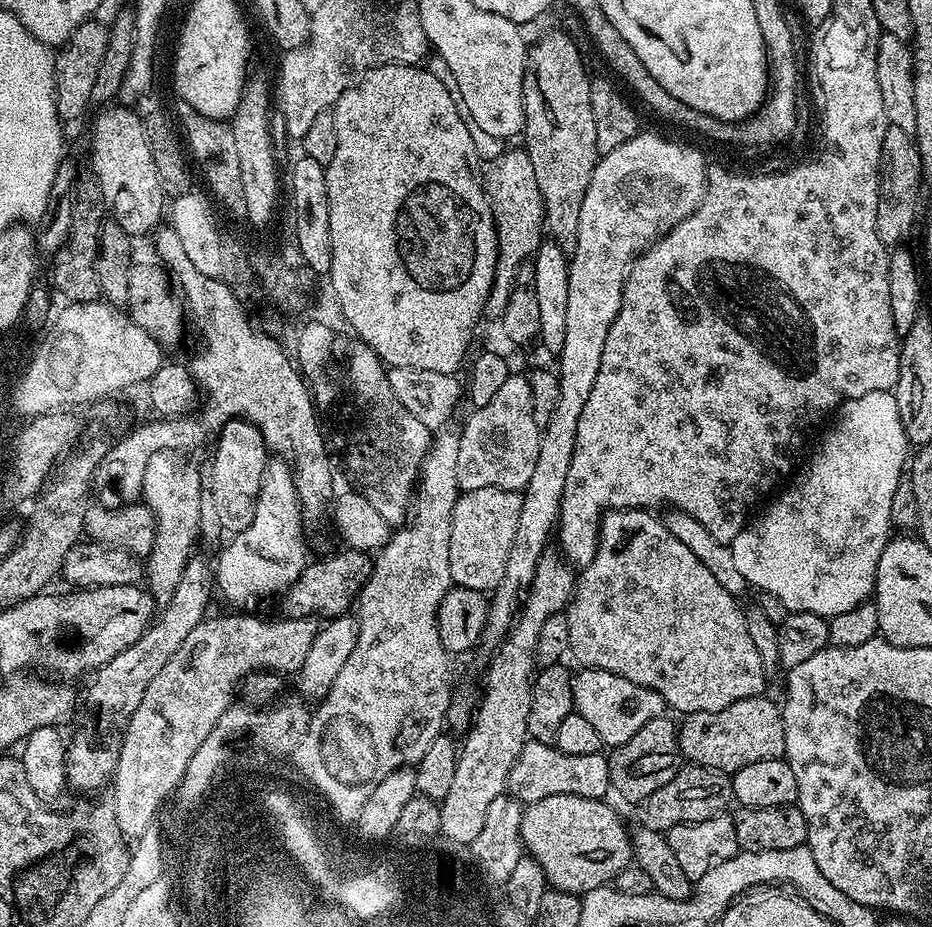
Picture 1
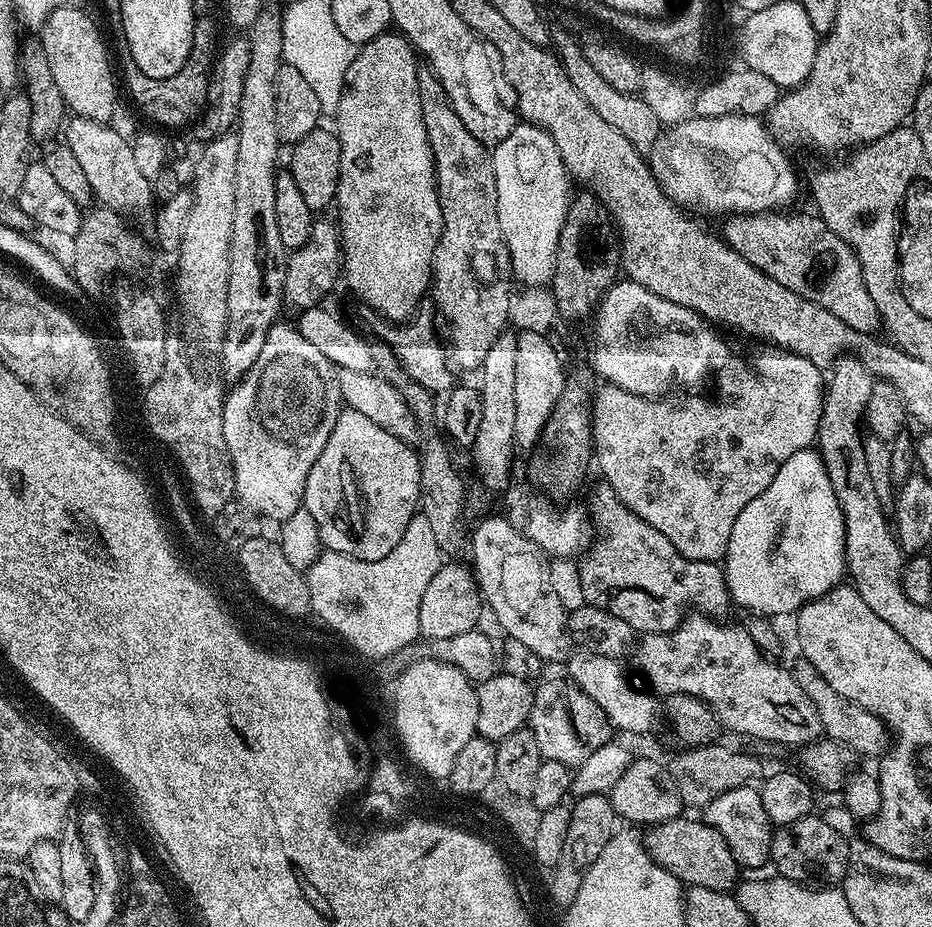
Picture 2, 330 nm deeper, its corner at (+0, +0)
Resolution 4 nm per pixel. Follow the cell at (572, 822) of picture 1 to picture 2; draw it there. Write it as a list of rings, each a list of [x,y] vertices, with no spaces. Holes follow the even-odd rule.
[[[677,818],[665,824],[654,824],[647,829],[643,837],[644,847],[670,874],[674,874],[685,886],[697,884],[710,890],[732,892],[741,883],[742,869],[740,863],[730,854],[730,846],[726,846],[726,838],[718,834],[703,819],[684,820]]]

